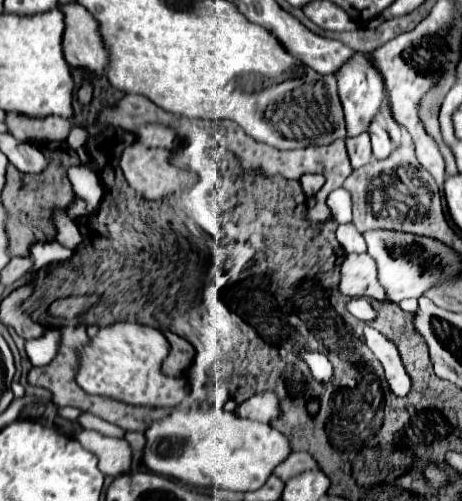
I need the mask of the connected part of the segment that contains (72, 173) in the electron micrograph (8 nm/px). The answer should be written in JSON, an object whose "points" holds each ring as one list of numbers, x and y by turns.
{"points":[[78,164,66,170,68,180,72,184,72,190,76,196,84,198,88,202,88,212,94,212,100,206,104,190,98,184,98,174,92,172,86,164]]}

